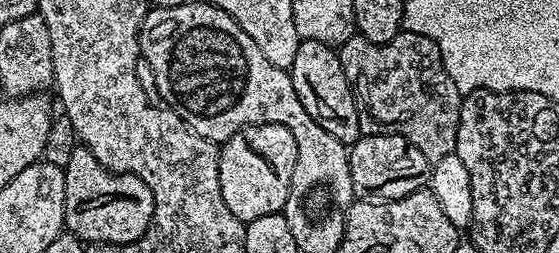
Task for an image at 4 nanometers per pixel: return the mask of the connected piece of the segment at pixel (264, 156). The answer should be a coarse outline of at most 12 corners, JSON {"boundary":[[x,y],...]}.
{"boundary":[[247,124],[219,145],[222,202],[247,222],[283,213],[298,142]]}

